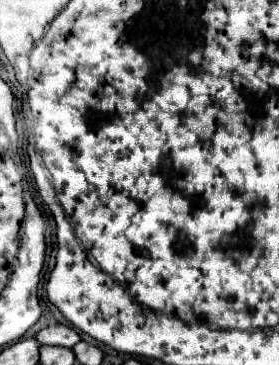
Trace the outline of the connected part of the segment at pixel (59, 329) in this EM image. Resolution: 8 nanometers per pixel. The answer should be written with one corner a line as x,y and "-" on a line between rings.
51,324
51,326
43,328
41,332
37,332
35,338
37,338
41,344
65,346
65,348
73,348
73,346
81,340
81,336
79,336
73,328
69,328
69,326
65,326
65,324

